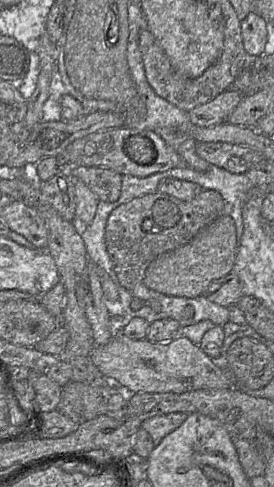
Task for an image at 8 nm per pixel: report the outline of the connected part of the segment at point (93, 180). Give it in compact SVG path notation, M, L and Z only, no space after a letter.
M73 166L70 174L82 180L101 201L115 202L121 193L122 175L105 167Z

